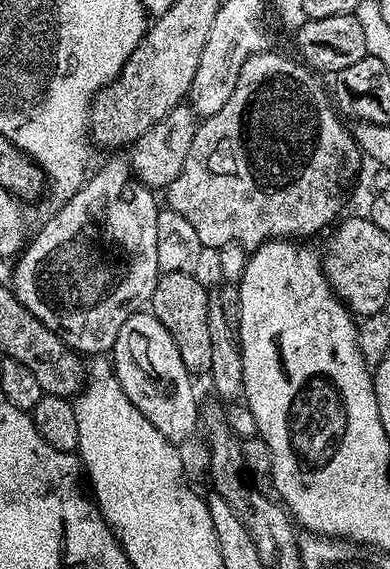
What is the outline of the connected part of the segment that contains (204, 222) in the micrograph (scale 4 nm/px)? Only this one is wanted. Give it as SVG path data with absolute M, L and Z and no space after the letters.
M270 51L254 52L244 62L232 98L224 102L224 110L199 123L184 170L180 170L176 182L164 192L165 203L176 214L188 218L206 250L229 244L253 250L270 240L306 238L302 236L314 236L321 228L329 229L330 219L341 210L346 191L353 186L364 165L362 151L351 129L342 125L343 117L336 111L331 97L314 88L312 81L298 76L303 65L297 59L289 60Z

